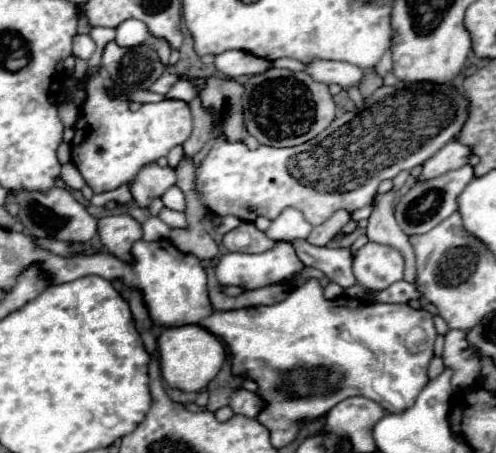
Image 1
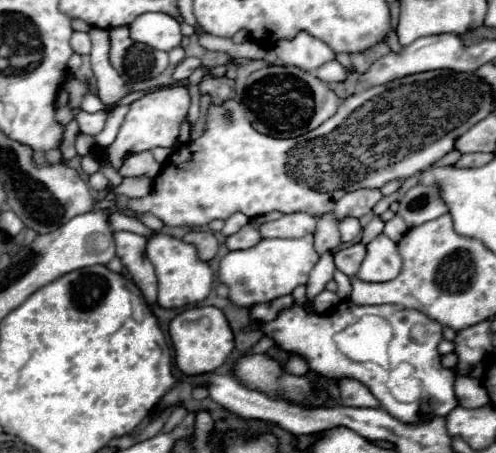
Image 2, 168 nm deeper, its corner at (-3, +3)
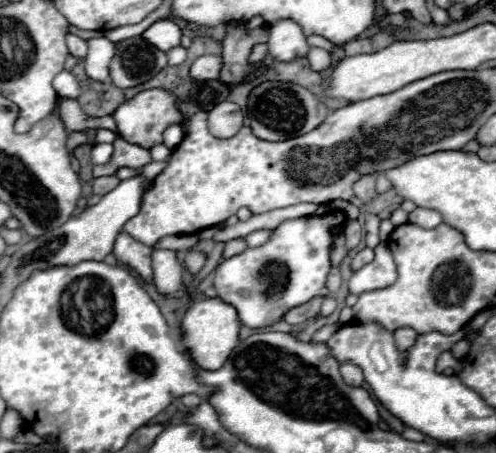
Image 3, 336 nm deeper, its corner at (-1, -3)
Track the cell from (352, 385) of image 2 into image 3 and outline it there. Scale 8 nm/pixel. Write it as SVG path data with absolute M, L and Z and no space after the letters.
M343 363L341 365L341 375L345 379L345 383L349 383L351 387L361 387L363 385L363 373L359 367L351 365L351 363Z

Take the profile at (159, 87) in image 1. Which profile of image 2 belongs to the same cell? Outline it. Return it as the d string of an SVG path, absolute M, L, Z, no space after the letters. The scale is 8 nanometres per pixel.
M187 57L185 61L181 61L181 63L175 67L173 77L179 79L179 81L185 81L185 79L189 79L189 75L193 73L193 69L197 69L197 67L201 67L201 59L199 59L199 57Z

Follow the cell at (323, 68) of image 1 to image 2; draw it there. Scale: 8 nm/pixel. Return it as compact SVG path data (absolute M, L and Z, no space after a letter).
M305 31L297 33L293 39L277 41L275 53L281 63L295 65L303 71L313 71L319 65L323 65L323 61L335 59L335 53L329 45L325 45L317 37L311 37Z

